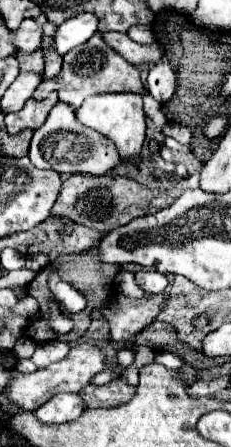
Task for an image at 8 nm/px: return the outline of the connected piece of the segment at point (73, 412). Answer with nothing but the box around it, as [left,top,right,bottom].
[35,393,85,423]

